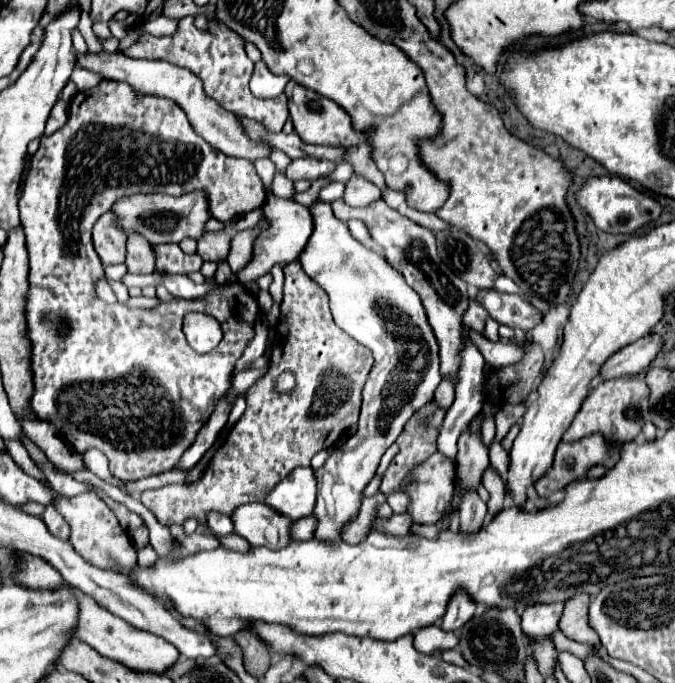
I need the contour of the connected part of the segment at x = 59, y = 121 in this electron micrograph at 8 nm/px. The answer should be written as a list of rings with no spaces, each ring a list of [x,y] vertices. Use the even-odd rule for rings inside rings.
[[[58,100],[56,106],[50,112],[50,118],[46,122],[46,134],[54,134],[58,128],[62,128],[62,124],[66,124],[66,116],[68,116],[69,102]]]

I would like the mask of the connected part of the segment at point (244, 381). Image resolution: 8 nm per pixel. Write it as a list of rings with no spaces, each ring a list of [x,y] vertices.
[[[262,368],[262,370],[246,370],[246,372],[240,372],[240,374],[234,374],[232,386],[230,386],[230,394],[226,394],[228,404],[234,406],[236,398],[238,398],[238,396],[244,396],[246,390],[248,390],[266,370],[268,370],[268,368]]]

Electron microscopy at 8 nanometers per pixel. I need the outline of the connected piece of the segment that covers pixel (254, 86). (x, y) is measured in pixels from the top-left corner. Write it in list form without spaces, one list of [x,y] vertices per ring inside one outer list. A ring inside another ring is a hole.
[[[262,60],[254,64],[252,80],[250,80],[250,90],[256,98],[276,98],[284,92],[284,86],[288,84],[288,76],[276,76],[272,74]]]

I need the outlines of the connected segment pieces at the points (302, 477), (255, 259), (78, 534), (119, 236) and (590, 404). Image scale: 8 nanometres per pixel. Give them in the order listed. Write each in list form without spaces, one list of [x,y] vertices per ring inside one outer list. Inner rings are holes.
[[[296,468],[266,496],[266,504],[290,520],[310,516],[316,504],[316,480],[312,468]]]
[[[268,194],[264,212],[266,212],[266,218],[270,220],[270,228],[266,228],[266,230],[256,238],[252,260],[248,262],[246,268],[236,273],[236,275],[231,271],[227,261],[219,262],[215,274],[216,284],[224,285],[234,282],[248,284],[248,282],[260,278],[262,274],[270,272],[270,268],[272,268],[274,264],[288,264],[288,262],[298,260],[298,252],[302,252],[302,248],[306,246],[306,240],[310,238],[310,232],[314,230],[314,222],[312,222],[310,210],[308,210],[306,206],[296,204],[296,202],[288,202],[288,200],[282,200],[282,198],[274,196],[274,194]]]
[[[92,492],[74,496],[74,498],[60,496],[60,500],[55,505],[58,512],[70,524],[70,538],[68,538],[70,544],[88,564],[104,570],[116,570],[120,574],[128,574],[130,568],[134,568],[136,550],[130,544],[128,534],[118,524],[114,512],[106,506],[102,498],[98,498]]]
[[[110,212],[100,216],[100,220],[94,224],[92,242],[94,242],[94,250],[100,258],[100,262],[104,266],[124,262],[126,234],[114,224],[114,216]]]
[[[636,376],[612,378],[612,380],[598,382],[598,386],[584,400],[584,404],[582,404],[580,412],[576,414],[576,418],[572,420],[570,428],[564,432],[562,440],[576,442],[590,434],[596,434],[596,432],[600,432],[610,446],[614,446],[616,442],[622,444],[626,440],[634,440],[640,434],[644,422],[650,420],[648,394],[650,394],[650,390],[648,390],[646,382]]]

